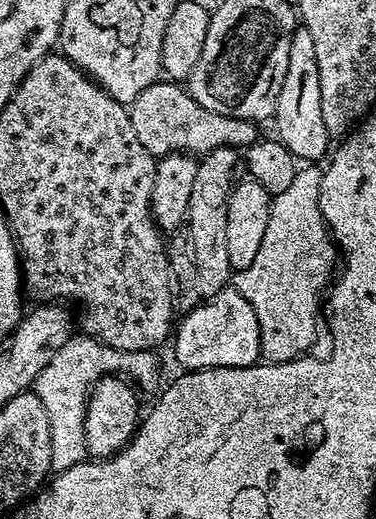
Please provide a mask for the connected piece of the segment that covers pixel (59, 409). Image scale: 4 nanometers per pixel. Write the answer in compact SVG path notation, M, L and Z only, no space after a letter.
M82 332L65 340L64 346L55 353L53 360L45 364L45 369L42 370L41 376L37 376L33 387L49 420L49 436L52 440L52 471L68 470L88 457L85 416L87 415L87 399L91 397L91 388L105 377L125 372L126 377L140 391L155 389L158 391L160 386L157 355L158 353L150 350L118 350Z

